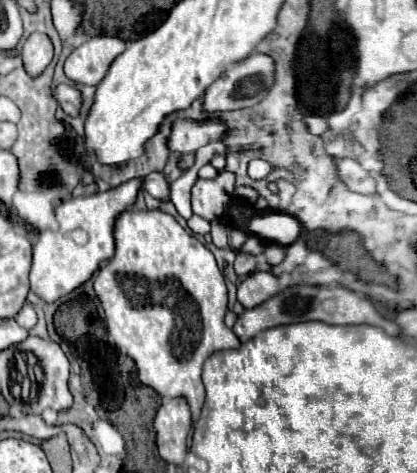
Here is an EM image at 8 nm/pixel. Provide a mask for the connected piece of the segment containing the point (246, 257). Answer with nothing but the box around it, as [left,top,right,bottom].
[235,253,255,277]

